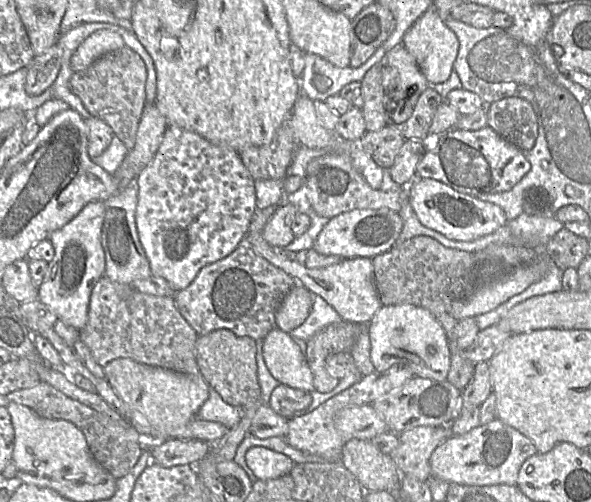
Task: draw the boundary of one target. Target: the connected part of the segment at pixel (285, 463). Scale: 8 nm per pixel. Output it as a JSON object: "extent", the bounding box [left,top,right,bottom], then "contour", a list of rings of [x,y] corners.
{"extent":[245,447,295,480],"contour":[[[265,447],[250,448],[246,452],[245,460],[258,480],[268,480],[289,474],[295,464],[290,457]]]}

